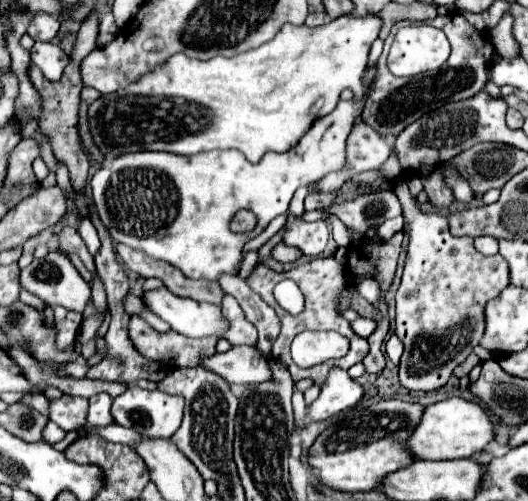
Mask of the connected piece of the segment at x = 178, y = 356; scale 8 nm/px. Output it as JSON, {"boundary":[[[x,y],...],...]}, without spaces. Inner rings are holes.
{"boundary":[[[132,315],[130,341],[134,349],[150,361],[158,361],[168,367],[196,367],[200,355],[214,355],[219,340],[215,336],[190,339],[176,331],[158,333],[144,319]]]}

